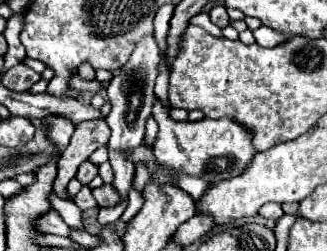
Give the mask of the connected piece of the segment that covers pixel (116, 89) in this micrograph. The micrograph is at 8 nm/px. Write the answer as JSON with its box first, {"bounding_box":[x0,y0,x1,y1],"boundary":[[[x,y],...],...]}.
{"bounding_box":[99,35,159,227],"boundary":[[[149,35],[137,43],[131,59],[121,67],[121,71],[113,77],[113,81],[107,87],[107,97],[111,103],[111,113],[105,117],[107,125],[111,127],[109,163],[115,173],[113,187],[115,187],[115,191],[119,191],[119,203],[115,207],[99,209],[99,223],[103,227],[113,225],[127,209],[131,181],[135,175],[135,163],[131,163],[127,157],[135,147],[139,147],[143,143],[143,137],[145,137],[145,121],[151,115],[151,105],[153,105],[153,97],[155,97],[153,85],[155,85],[155,77],[157,77],[157,63],[159,63],[159,47],[157,47],[153,35]]]}

